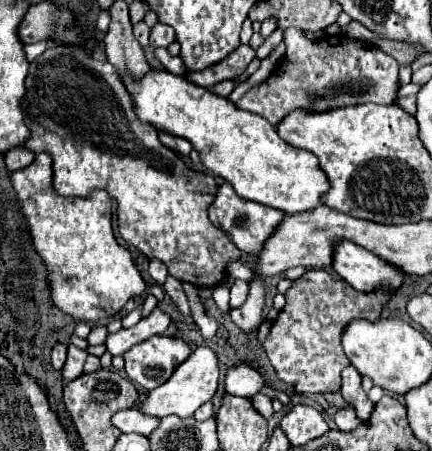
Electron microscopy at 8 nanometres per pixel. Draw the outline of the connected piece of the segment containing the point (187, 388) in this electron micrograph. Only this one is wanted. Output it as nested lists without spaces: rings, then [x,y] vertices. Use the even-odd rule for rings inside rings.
[[[198,347],[176,371],[174,375],[160,387],[146,393],[146,399],[136,405],[136,409],[150,417],[192,417],[194,411],[212,399],[218,387],[218,357],[210,347]]]

